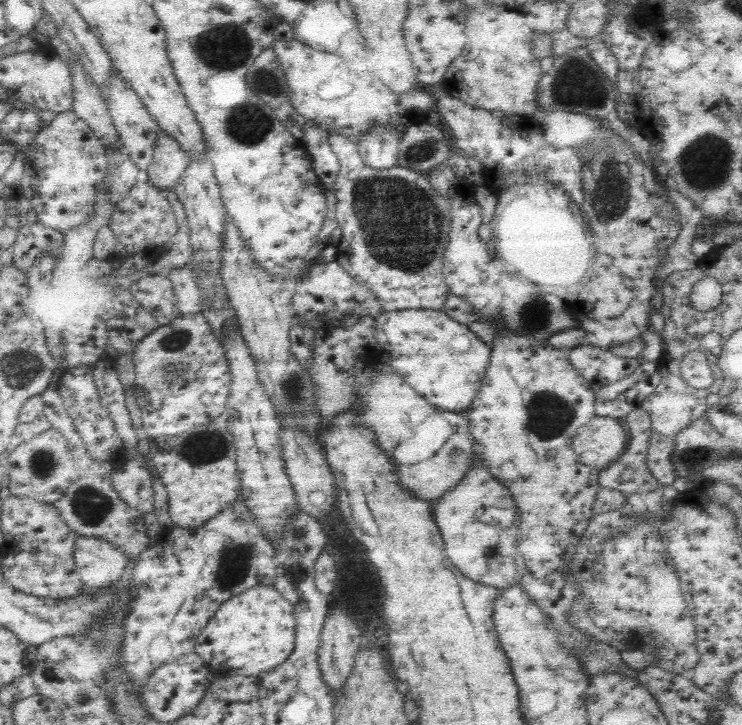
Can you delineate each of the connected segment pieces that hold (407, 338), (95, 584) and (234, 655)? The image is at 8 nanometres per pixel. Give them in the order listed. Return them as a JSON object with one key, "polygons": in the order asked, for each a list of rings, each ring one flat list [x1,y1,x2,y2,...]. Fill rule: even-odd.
{"polygons":[[[404,309,403,311,383,311,376,318,376,342,378,352,388,356,390,366,400,376,406,378,406,383,425,398,430,404,440,410,464,412,480,390,481,380,486,378,485,370,491,360,491,347,472,332,460,313,451,310]],[[77,538,73,556,74,567,86,589,112,586,131,562,123,550,100,538]],[[259,585,237,596,226,600,220,610,208,620,206,628,200,632,200,636,194,641,194,652,200,654,200,658,210,664,218,666,212,672,225,674,242,674,258,676,263,672,271,671,274,667,282,664,295,647,296,618,294,618,293,606,274,589,274,586]]]}

